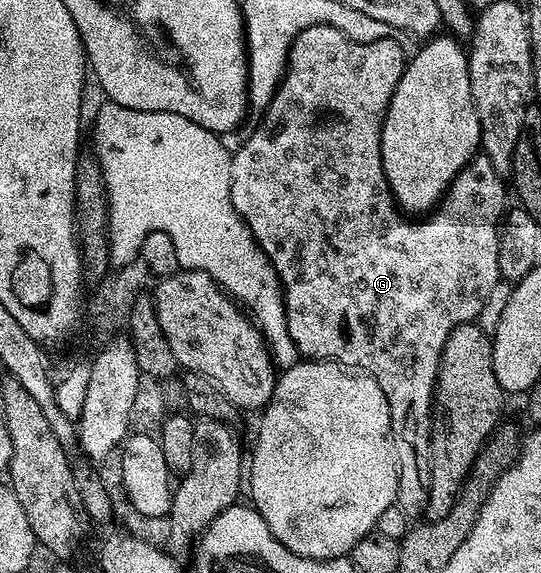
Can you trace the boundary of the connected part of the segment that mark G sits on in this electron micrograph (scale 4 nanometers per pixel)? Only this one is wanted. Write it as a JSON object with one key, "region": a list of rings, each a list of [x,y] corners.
{"region":[[[330,26],[307,27],[305,31],[298,33],[298,37],[293,39],[292,47],[288,50],[288,66],[284,78],[280,80],[280,86],[277,87],[266,113],[257,122],[260,124],[257,125],[256,132],[253,135],[249,134],[244,144],[232,155],[230,197],[241,221],[256,240],[256,244],[264,250],[264,255],[280,279],[280,285],[284,289],[286,325],[290,333],[290,341],[294,341],[298,353],[308,361],[351,365],[357,372],[369,375],[371,379],[378,381],[378,389],[386,393],[392,422],[392,449],[396,453],[396,468],[398,469],[395,506],[400,507],[402,513],[406,513],[409,517],[416,517],[416,515],[420,517],[426,509],[426,501],[430,501],[432,392],[436,390],[442,349],[446,345],[446,337],[450,337],[455,327],[473,322],[479,316],[486,297],[490,297],[490,289],[494,289],[494,285],[501,282],[498,269],[498,245],[500,244],[502,216],[506,211],[506,206],[504,207],[506,183],[490,165],[488,158],[480,153],[462,168],[444,198],[440,200],[438,209],[433,210],[427,218],[423,221],[409,221],[401,214],[384,176],[380,152],[380,134],[384,128],[384,118],[394,89],[406,66],[406,54],[404,55],[403,49],[395,43],[394,39],[389,37],[373,43],[359,43]]]}

